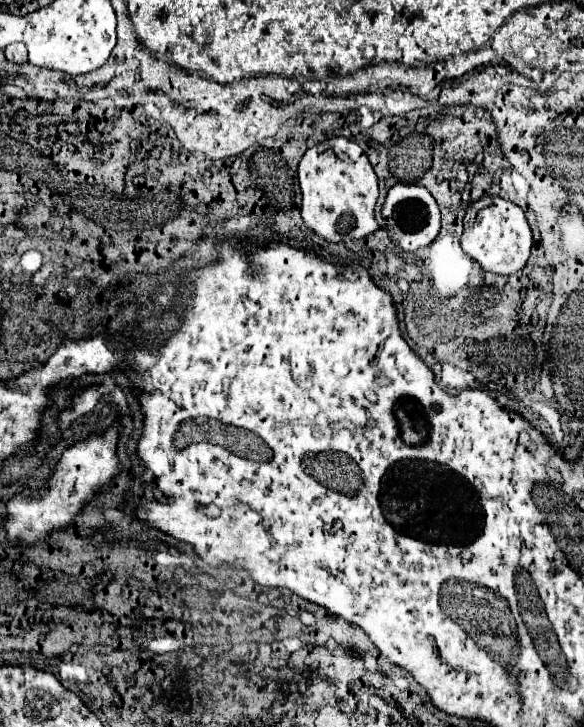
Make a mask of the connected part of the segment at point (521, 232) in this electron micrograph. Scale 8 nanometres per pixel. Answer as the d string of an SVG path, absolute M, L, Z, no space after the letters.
M484 194L476 202L472 202L464 216L464 234L462 234L462 250L480 262L486 272L492 274L516 274L528 262L532 248L532 230L524 216L524 210L510 200L500 196Z

